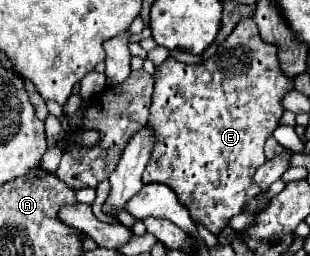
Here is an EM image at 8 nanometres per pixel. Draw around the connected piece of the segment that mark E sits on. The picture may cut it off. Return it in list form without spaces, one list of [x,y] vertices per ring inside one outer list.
[[[243,17],[231,35],[219,45],[217,53],[203,63],[187,65],[169,57],[165,63],[155,67],[155,93],[147,125],[157,133],[157,141],[149,165],[145,167],[143,183],[169,185],[177,193],[179,201],[189,209],[191,217],[203,223],[211,233],[219,235],[227,227],[227,221],[241,213],[245,201],[261,191],[253,183],[253,173],[265,163],[263,145],[277,129],[285,111],[281,105],[283,97],[293,89],[293,79],[279,67],[277,49],[261,41],[257,23],[251,17]]]

